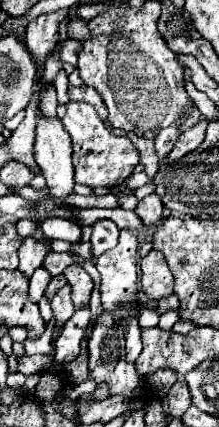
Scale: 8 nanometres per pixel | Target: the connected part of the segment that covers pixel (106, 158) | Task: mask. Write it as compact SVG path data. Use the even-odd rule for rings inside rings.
M67 102L67 114L63 118L63 126L73 142L73 166L75 166L75 182L91 188L103 186L111 188L127 180L133 168L139 164L139 152L131 144L127 136L115 136L101 122L93 106L81 102Z

